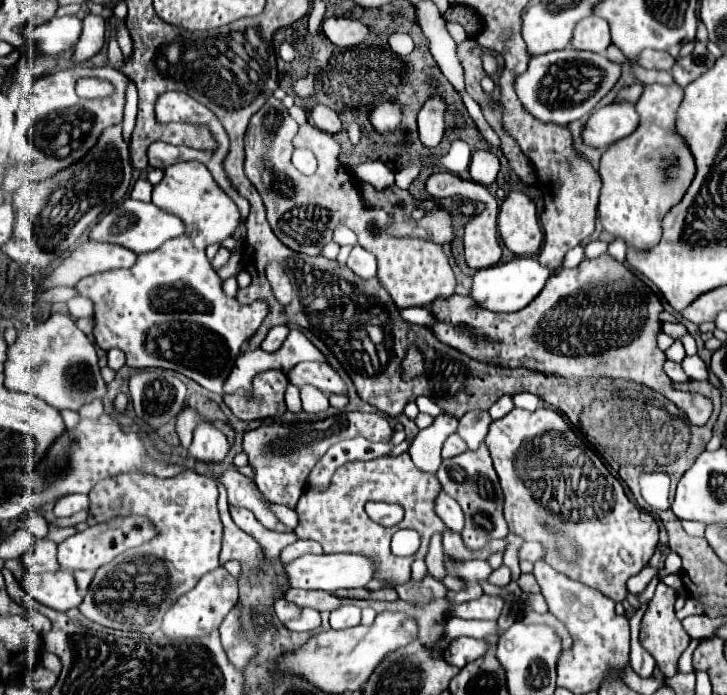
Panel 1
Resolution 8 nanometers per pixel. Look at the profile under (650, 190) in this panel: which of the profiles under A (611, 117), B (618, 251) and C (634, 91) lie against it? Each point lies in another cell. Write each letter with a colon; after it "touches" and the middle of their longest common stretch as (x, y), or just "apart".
A: touches (632, 132)
B: touches (621, 239)
C: touches (640, 94)

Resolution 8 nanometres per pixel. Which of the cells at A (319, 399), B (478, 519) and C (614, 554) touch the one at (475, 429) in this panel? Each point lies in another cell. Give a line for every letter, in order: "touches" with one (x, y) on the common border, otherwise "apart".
A: apart
B: touches (477, 447)
C: touches (487, 430)

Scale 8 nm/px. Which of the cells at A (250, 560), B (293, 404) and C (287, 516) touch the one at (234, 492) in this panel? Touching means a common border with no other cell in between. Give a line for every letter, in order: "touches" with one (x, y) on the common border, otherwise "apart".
A: touches (226, 491)
B: apart
C: touches (275, 517)

